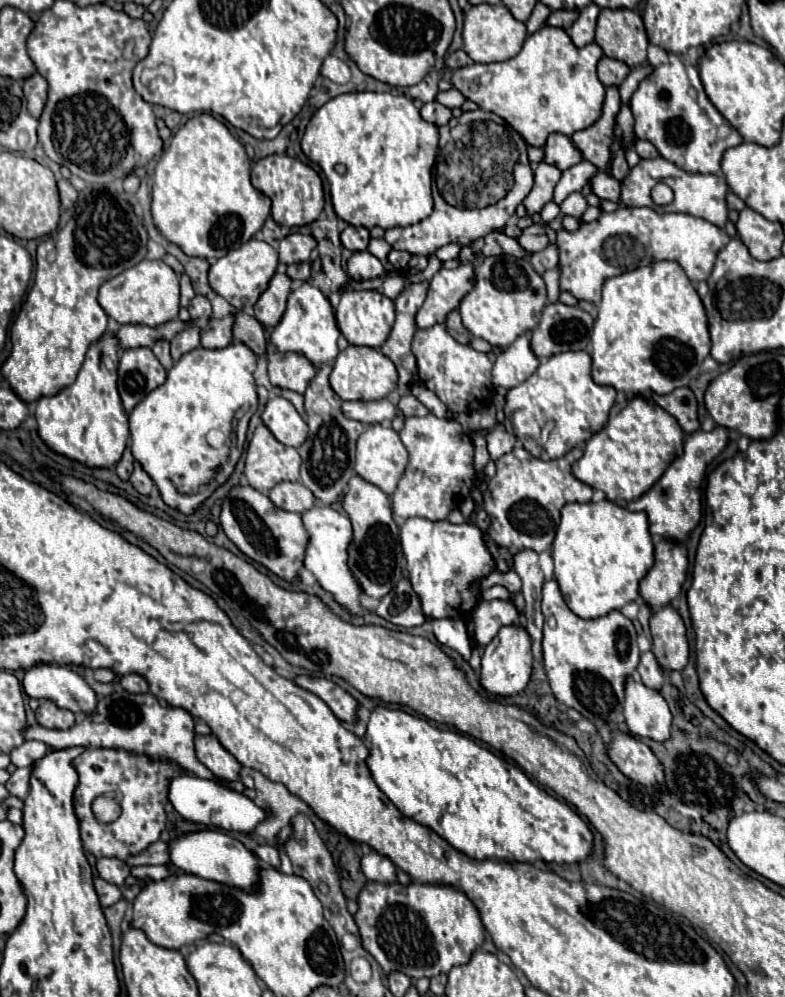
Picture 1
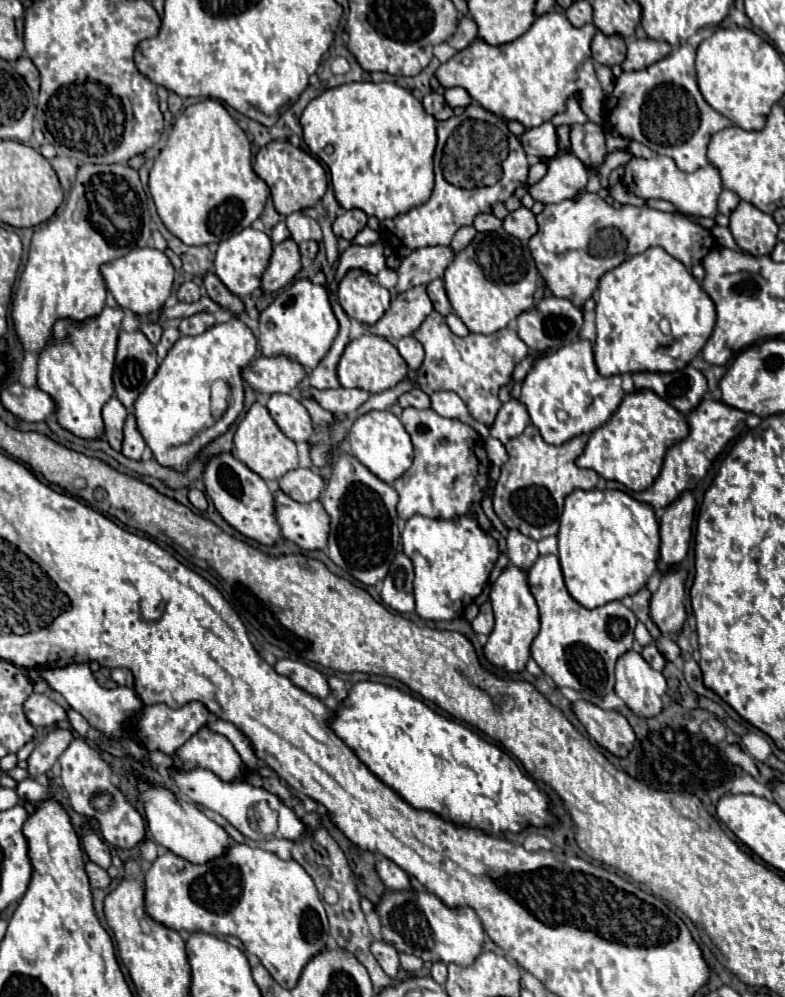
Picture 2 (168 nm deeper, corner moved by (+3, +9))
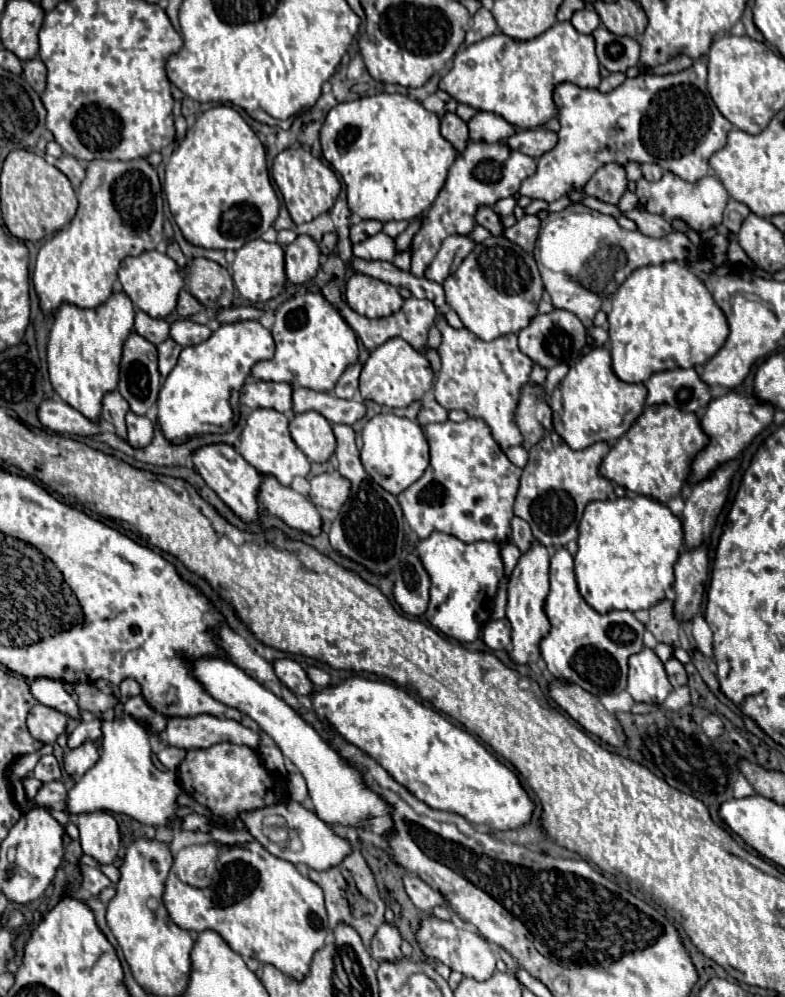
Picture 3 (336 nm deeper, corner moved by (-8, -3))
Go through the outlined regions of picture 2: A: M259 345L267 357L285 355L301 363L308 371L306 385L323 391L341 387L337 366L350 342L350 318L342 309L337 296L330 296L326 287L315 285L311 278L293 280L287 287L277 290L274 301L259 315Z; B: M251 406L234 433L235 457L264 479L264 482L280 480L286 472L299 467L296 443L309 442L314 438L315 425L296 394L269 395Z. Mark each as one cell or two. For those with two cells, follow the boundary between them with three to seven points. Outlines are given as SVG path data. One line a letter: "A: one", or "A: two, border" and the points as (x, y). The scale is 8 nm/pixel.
A: two, border (330, 296), (330, 306), (338, 324), (338, 332), (325, 354), (315, 367), (308, 371)
B: two, border (263, 400), (265, 408), (275, 424), (296, 442)

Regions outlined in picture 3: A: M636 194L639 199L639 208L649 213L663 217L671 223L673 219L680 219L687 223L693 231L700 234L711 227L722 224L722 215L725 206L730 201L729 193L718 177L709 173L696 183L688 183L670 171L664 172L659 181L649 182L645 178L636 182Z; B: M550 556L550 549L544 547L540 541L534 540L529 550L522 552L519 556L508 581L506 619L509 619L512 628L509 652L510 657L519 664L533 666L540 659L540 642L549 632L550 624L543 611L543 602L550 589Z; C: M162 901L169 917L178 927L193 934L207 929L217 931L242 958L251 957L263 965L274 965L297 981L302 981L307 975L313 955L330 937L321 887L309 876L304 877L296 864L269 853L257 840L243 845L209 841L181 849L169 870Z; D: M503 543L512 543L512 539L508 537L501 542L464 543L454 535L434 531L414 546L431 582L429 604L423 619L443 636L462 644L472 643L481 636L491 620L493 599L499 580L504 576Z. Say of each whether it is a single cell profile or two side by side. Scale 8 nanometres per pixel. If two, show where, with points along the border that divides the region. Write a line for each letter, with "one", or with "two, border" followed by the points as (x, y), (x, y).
A: one
B: one
C: one
D: one

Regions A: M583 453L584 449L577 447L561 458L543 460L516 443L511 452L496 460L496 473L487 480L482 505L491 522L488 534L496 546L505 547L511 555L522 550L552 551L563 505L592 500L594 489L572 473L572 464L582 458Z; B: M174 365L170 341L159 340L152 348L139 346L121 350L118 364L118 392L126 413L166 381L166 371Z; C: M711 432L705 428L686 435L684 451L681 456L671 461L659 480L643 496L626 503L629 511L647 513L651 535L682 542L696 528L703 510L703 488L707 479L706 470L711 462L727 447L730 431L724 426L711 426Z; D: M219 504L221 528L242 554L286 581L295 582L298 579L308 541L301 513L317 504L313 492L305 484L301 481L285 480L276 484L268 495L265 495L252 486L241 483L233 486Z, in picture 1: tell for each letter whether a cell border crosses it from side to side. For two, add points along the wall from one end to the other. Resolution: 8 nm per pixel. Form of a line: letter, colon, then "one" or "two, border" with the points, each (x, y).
A: one
B: two, border (151, 349), (157, 360), (165, 371)
C: one
D: two, border (268, 495), (279, 507), (295, 511), (300, 515)

